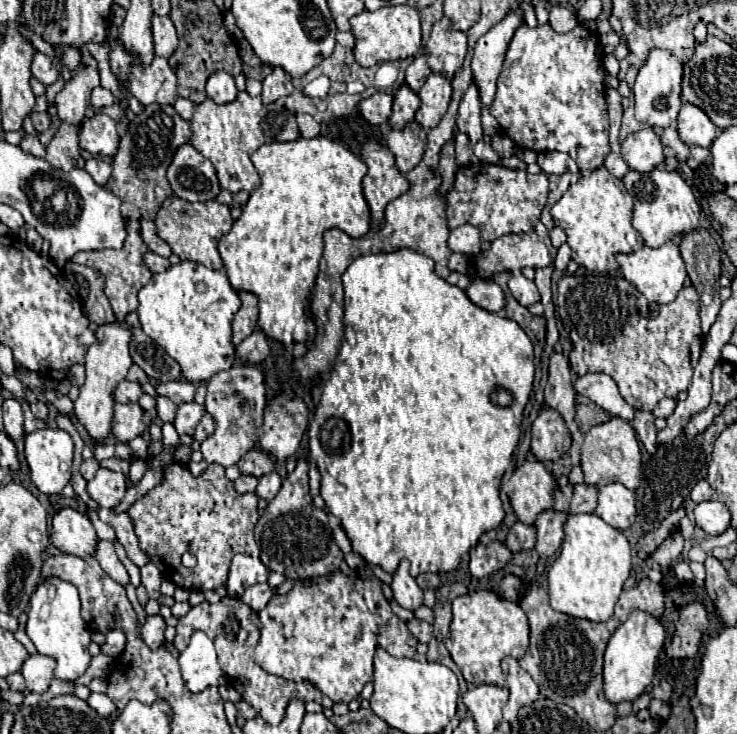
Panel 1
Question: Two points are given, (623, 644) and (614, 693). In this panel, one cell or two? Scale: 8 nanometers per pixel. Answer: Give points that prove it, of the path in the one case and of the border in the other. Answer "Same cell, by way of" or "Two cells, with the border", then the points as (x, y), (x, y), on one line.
Same cell, by way of (614, 669)

